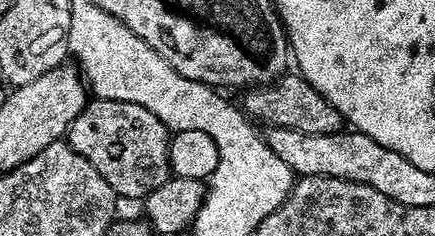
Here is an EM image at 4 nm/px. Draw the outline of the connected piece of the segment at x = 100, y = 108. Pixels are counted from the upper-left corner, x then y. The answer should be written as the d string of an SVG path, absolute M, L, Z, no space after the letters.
M88 99L81 114L69 126L65 140L77 154L93 162L97 174L113 186L119 198L128 196L142 201L173 175L169 162L171 136L167 127L156 114L136 102Z

